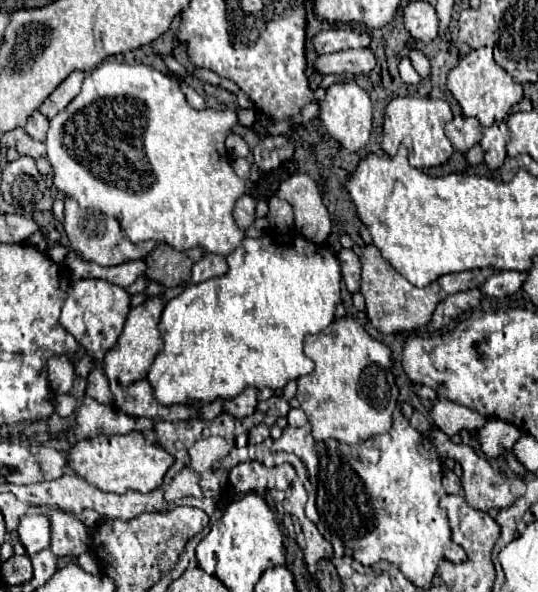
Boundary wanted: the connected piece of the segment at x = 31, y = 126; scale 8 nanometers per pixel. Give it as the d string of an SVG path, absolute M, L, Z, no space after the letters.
M33 112L25 124L25 132L33 138L33 140L39 140L39 142L45 142L45 134L47 134L47 128L49 128L49 120L41 114L41 112Z

